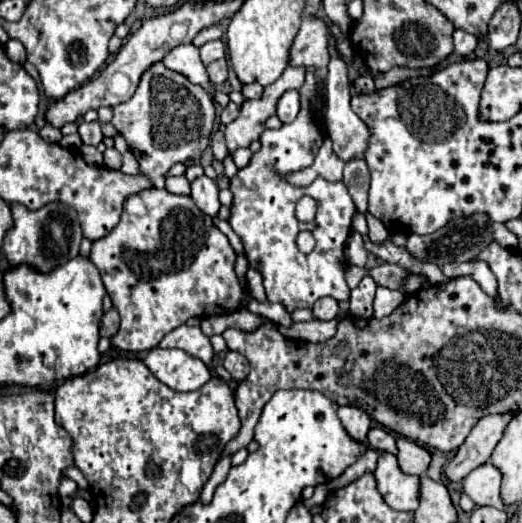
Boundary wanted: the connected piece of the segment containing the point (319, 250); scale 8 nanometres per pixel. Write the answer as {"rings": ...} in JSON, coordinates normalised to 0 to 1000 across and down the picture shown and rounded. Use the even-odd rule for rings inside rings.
{"rings":[[[602,132],[586,136],[586,159],[575,170],[579,208],[559,235],[540,239],[533,250],[506,247],[498,273],[502,281],[483,296],[479,312],[441,342],[441,365],[448,373],[441,396],[441,434],[467,465],[471,495],[483,514],[502,526],[502,541],[517,579],[540,579],[552,598],[567,591],[598,587],[613,568],[640,568],[644,576],[663,576],[670,553],[659,537],[663,491],[659,468],[674,442],[674,415],[682,411],[682,392],[659,350],[636,350],[617,338],[602,342],[590,358],[559,358],[536,346],[536,331],[575,327],[602,308],[602,293],[617,277],[613,228],[602,224],[594,208],[605,182],[605,143]],[[579,373],[594,373],[605,384],[605,419],[598,426],[575,426],[567,419],[567,388]],[[575,442],[594,442],[605,457],[598,484],[575,484],[567,453]]]}

